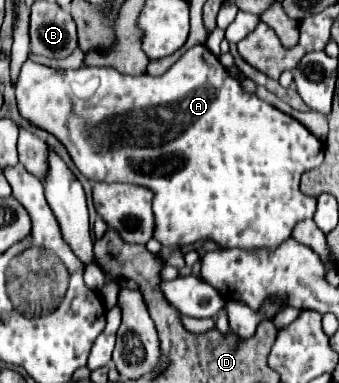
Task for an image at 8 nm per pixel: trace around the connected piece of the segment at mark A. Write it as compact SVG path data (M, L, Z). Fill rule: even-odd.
M196 46L188 50L180 60L164 74L164 76L128 76L118 72L112 66L82 66L80 70L54 70L42 64L32 62L30 58L22 64L18 82L16 82L16 98L18 98L18 108L24 118L34 122L36 126L56 134L56 138L66 146L68 154L72 156L74 164L78 170L94 182L128 182L128 184L138 184L154 190L154 216L156 216L156 232L154 238L160 240L166 248L180 248L180 246L192 246L198 240L214 240L220 248L242 248L242 250L276 250L284 240L292 236L294 226L300 220L312 218L316 210L316 198L306 196L300 192L300 176L306 170L312 170L320 166L322 162L322 142L314 138L314 134L302 126L298 120L292 116L280 112L272 104L260 100L256 94L244 92L242 84L238 78L234 78L222 64L220 60L206 48L206 46ZM142 162L148 162L146 168L142 168Z

